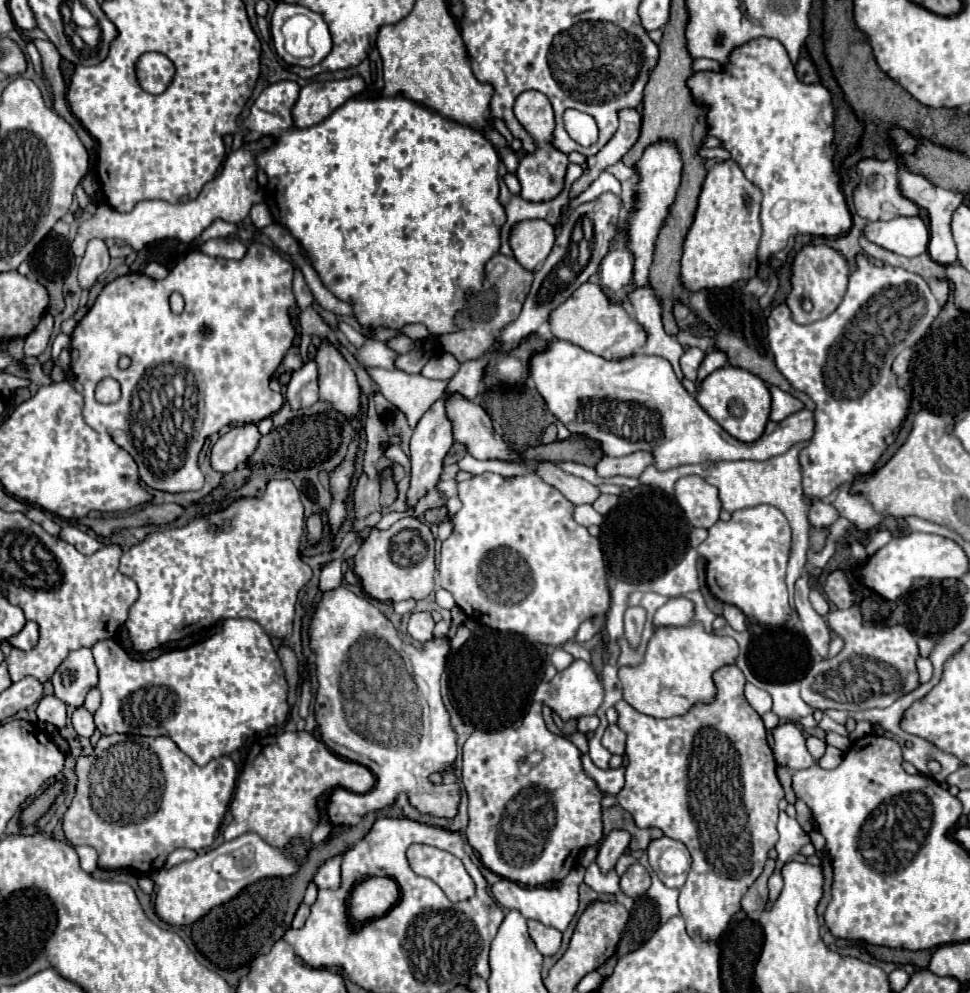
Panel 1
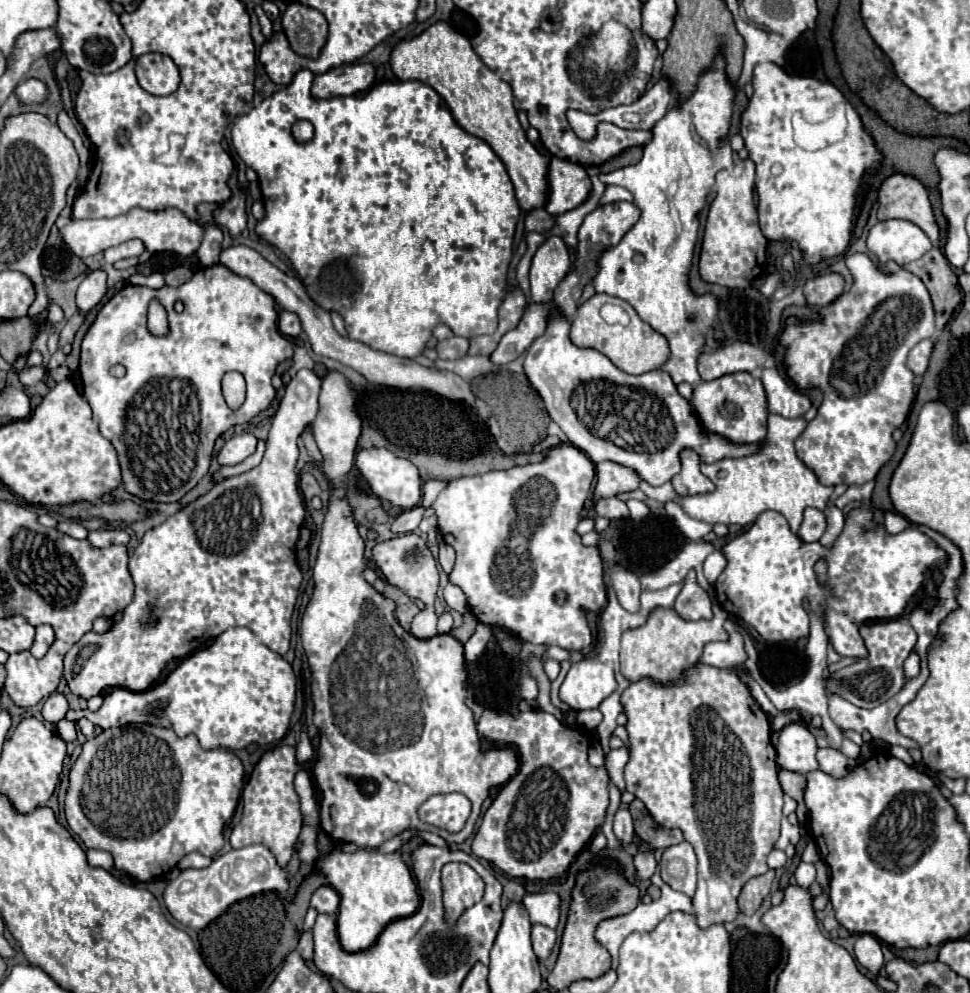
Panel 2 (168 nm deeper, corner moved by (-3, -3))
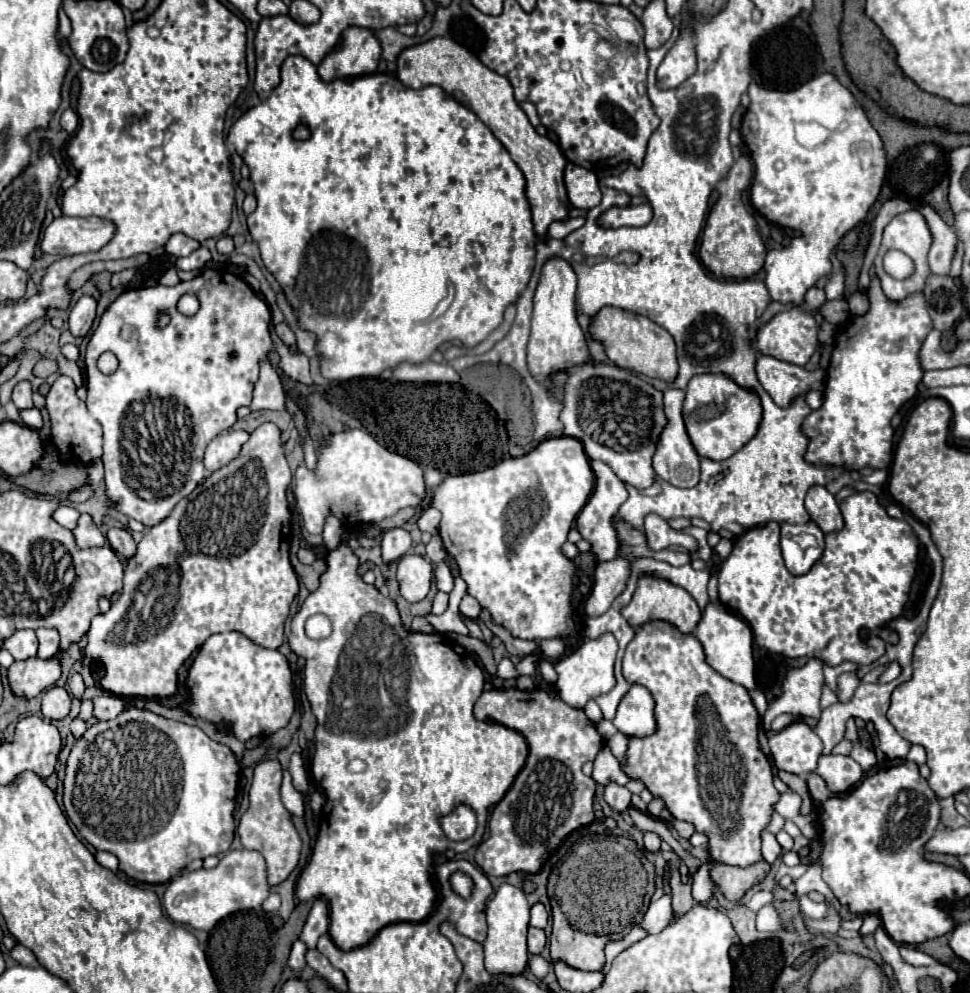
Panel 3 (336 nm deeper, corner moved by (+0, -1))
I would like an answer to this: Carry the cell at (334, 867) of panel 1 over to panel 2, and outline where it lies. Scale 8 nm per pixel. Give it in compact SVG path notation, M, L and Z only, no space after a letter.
M319 887L313 893L313 897L311 897L311 907L317 913L335 915L337 907L339 907L339 895L337 895L337 891L333 891L333 887Z

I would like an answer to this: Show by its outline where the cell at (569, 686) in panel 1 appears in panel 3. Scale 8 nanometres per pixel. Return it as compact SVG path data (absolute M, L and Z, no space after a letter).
M606 633L600 639L588 639L588 641L584 641L572 655L556 661L554 669L558 673L558 681L554 683L554 687L556 687L556 691L560 695L560 699L566 701L568 705L574 705L574 707L580 709L590 699L608 693L616 685L616 679L614 679L616 651L618 651L616 639L610 633Z

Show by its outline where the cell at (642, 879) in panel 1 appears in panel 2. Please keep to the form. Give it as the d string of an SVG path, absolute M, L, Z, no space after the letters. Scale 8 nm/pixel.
M641 851L635 855L635 867L637 867L637 877L639 879L651 879L657 867L657 859L653 851Z

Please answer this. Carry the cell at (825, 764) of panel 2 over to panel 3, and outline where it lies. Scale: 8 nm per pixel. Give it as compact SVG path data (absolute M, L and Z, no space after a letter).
M834 753L822 755L818 759L816 773L826 781L828 789L836 795L850 791L862 779L862 767L852 757L834 755Z

